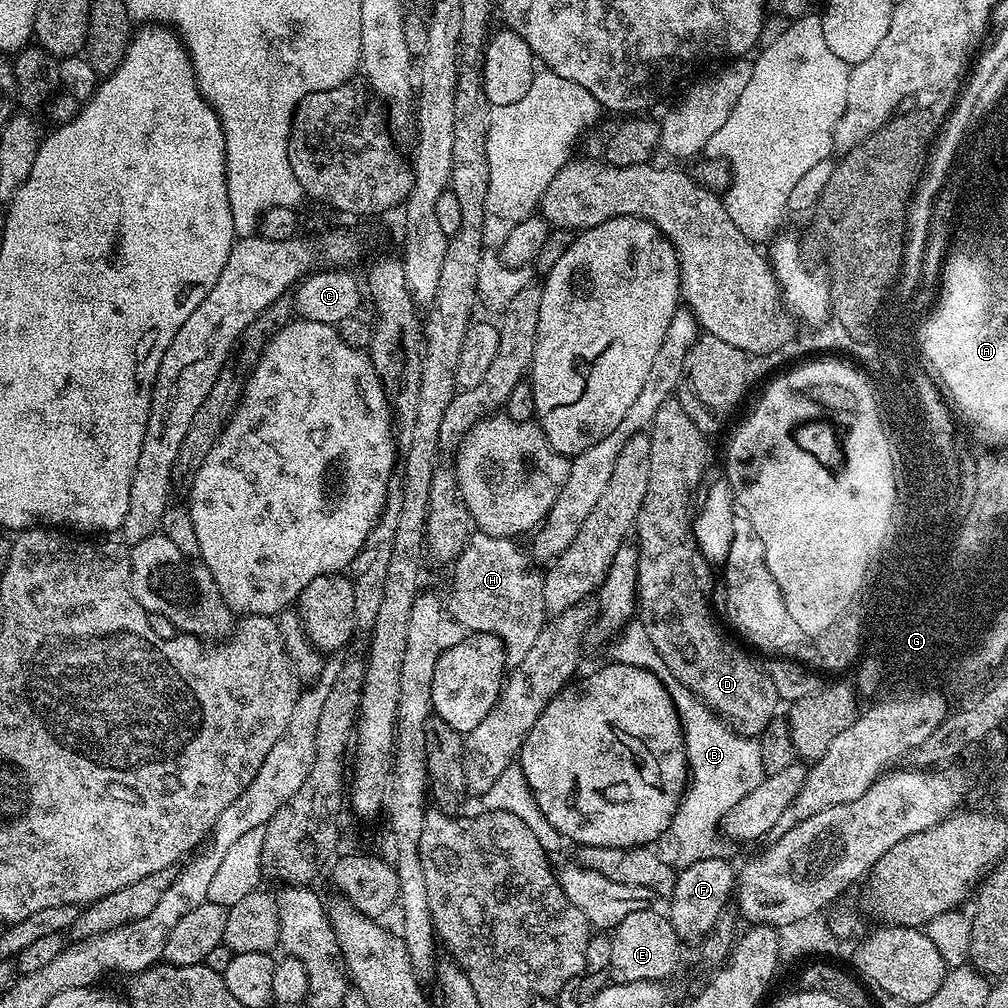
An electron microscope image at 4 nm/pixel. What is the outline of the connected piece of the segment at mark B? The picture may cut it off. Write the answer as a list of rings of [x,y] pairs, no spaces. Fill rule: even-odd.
[[[672,678],[667,685],[684,728],[689,774],[684,795],[672,819],[670,836],[676,839],[681,865],[714,860],[723,853],[720,851],[725,841],[718,829],[724,823],[724,816],[730,814],[730,810],[734,810],[734,806],[738,806],[738,802],[742,802],[742,798],[746,798],[746,794],[764,780],[762,753],[758,751],[760,742],[751,736],[740,735],[682,682]]]

